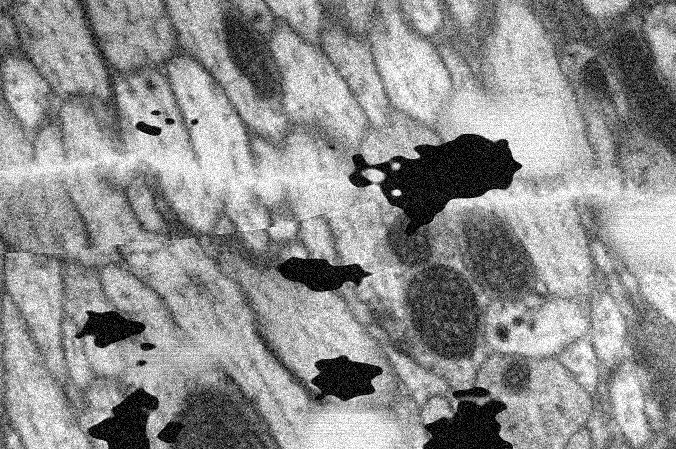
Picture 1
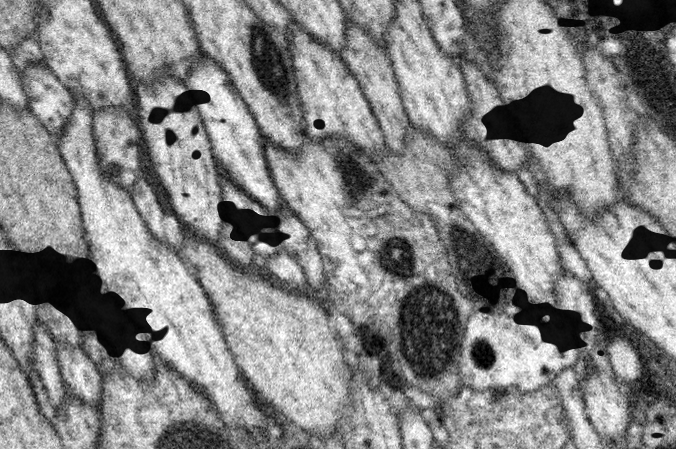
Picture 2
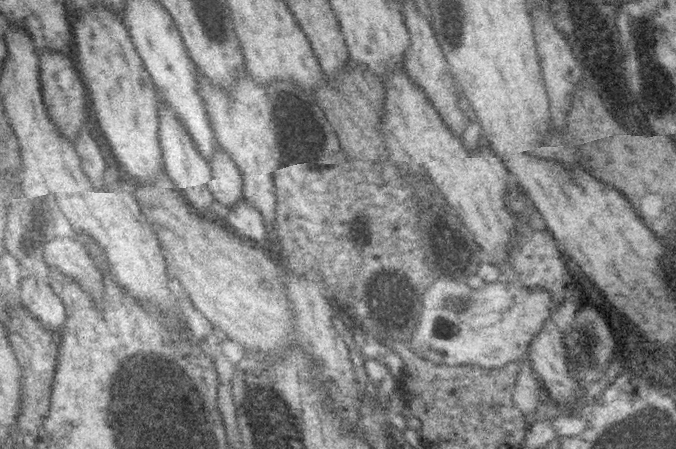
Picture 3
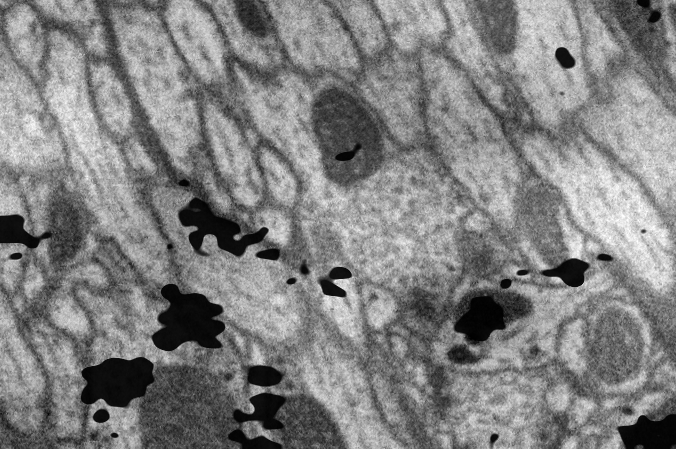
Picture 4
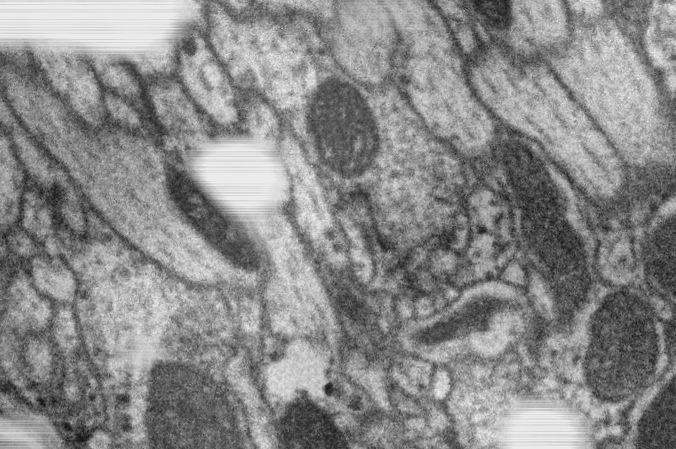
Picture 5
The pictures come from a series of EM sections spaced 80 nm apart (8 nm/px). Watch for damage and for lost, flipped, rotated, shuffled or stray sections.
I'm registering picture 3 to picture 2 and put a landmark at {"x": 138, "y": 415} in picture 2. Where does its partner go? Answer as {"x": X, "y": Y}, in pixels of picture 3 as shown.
{"x": 99, "y": 354}

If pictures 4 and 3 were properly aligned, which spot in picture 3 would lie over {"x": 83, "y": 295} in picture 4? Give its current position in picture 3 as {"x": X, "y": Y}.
{"x": 54, "y": 272}

